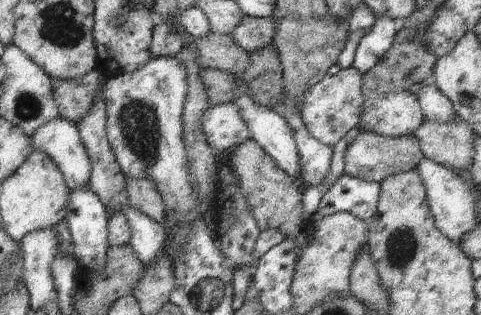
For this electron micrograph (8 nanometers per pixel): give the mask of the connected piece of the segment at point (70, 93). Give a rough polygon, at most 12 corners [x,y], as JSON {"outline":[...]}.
{"outline":[[96,70],[52,81],[59,116],[76,124],[100,89]]}

